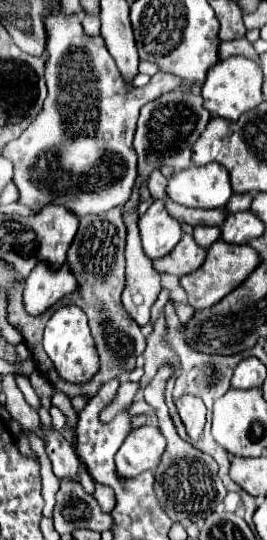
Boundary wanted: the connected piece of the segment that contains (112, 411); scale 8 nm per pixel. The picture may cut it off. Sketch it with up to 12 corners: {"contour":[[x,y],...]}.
{"contour":[[124,378],[116,398],[100,412],[102,424],[132,404],[138,384]]}

